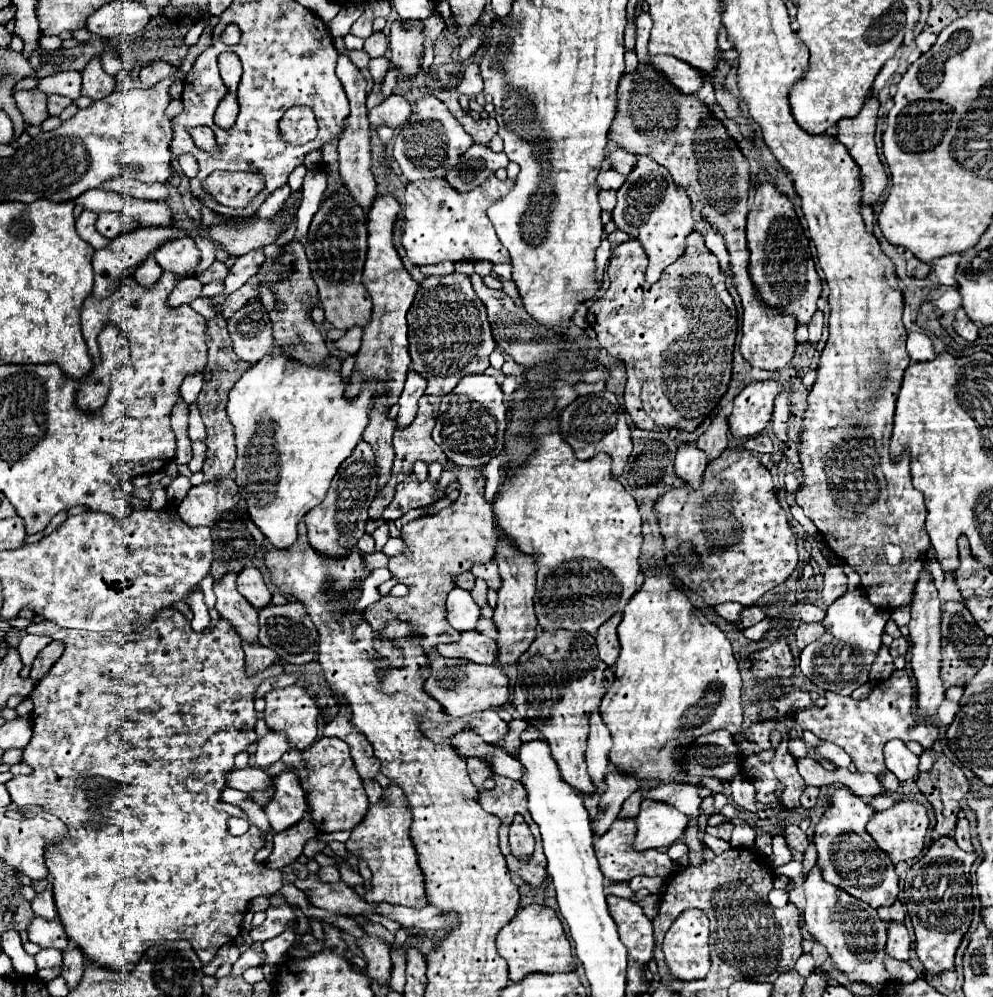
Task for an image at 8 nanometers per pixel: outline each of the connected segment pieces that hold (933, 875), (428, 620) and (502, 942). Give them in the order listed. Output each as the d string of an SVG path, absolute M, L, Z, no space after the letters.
M940 837L930 845L928 853L920 861L916 861L906 873L904 887L898 899L906 905L916 933L916 955L922 965L934 975L946 969L954 969L954 953L972 921L974 903L968 895L968 879L974 859L976 855L962 851L952 837Z
M450 463L448 471L456 475L456 483L460 485L456 501L434 515L424 515L404 525L402 539L408 547L402 555L392 557L388 563L392 575L398 579L398 583L406 583L410 587L410 593L402 599L382 597L378 603L368 607L372 613L378 615L380 621L384 621L374 625L376 631L380 631L392 617L408 621L412 625L412 635L422 635L428 639L428 643L424 645L426 653L430 653L436 643L458 641L460 633L450 627L444 615L446 595L450 593L450 589L454 589L456 575L470 571L474 563L492 561L496 545L492 505L484 501L486 477L482 475L482 467L456 467L456 463Z
M528 905L520 907L514 919L502 927L496 937L496 947L500 957L508 961L510 979L520 981L532 971L540 973L568 973L574 971L576 963L572 959L572 947L564 935L562 923L556 913L546 905Z

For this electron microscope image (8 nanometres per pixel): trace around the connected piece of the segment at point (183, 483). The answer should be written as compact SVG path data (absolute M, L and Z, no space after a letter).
M178 475L172 483L170 483L170 487L168 487L168 499L170 499L170 503L174 501L176 505L184 499L184 495L190 491L190 479L188 477L184 477L184 475Z

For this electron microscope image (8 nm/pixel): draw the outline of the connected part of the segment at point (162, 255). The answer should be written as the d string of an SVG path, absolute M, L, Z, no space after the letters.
M190 235L172 239L164 243L164 247L158 247L154 251L154 259L164 271L172 271L176 275L192 275L194 267L200 261L200 251L194 245L194 239Z

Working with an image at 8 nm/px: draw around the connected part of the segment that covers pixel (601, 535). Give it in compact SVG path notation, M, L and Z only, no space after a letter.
M542 421L534 433L538 437L538 451L528 459L528 463L524 467L520 467L520 471L512 471L506 479L502 489L498 491L496 499L494 499L494 515L496 515L496 523L500 523L500 531L504 535L510 535L516 541L516 547L524 553L530 553L536 557L538 563L538 583L536 583L536 597L534 597L534 609L536 609L536 617L542 629L546 631L554 631L554 629L570 629L570 631L588 631L588 633L596 633L596 629L608 621L610 615L620 613L624 609L624 605L628 603L628 599L634 595L636 587L638 587L638 579L640 579L640 545L642 545L642 533L640 533L640 511L638 505L630 493L630 489L626 489L610 471L612 459L608 459L606 455L596 455L588 461L580 461L574 457L572 449L568 447L566 441L562 441L560 431L558 431L558 421Z

